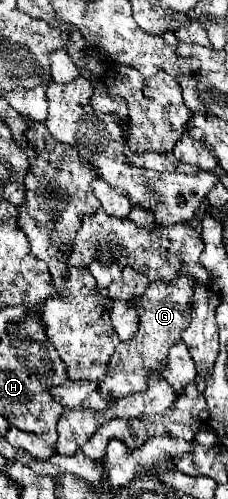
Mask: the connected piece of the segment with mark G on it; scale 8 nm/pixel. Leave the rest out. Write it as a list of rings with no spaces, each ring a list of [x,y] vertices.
[[[181,273],[173,279],[173,283],[151,283],[147,291],[133,301],[137,313],[139,313],[139,331],[129,343],[121,343],[121,347],[115,349],[115,365],[109,367],[107,379],[99,385],[99,391],[119,399],[133,393],[143,393],[149,385],[149,379],[161,379],[163,367],[167,365],[167,353],[175,345],[175,341],[181,339],[183,329],[189,321],[189,311],[195,295],[195,283],[197,279]]]

